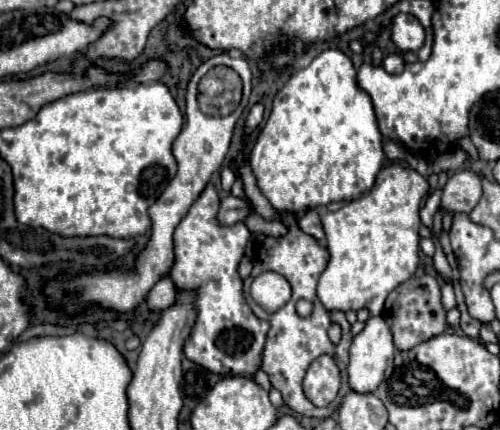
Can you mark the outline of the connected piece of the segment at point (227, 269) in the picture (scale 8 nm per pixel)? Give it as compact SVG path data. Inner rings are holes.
M212 184L192 204L188 216L174 232L176 262L170 278L180 290L180 280L198 280L198 320L184 346L186 358L202 368L222 376L254 376L260 370L260 358L268 334L268 322L260 320L242 296L242 278L238 264L244 258L244 248L250 238L246 224L224 226L218 220L220 198Z

